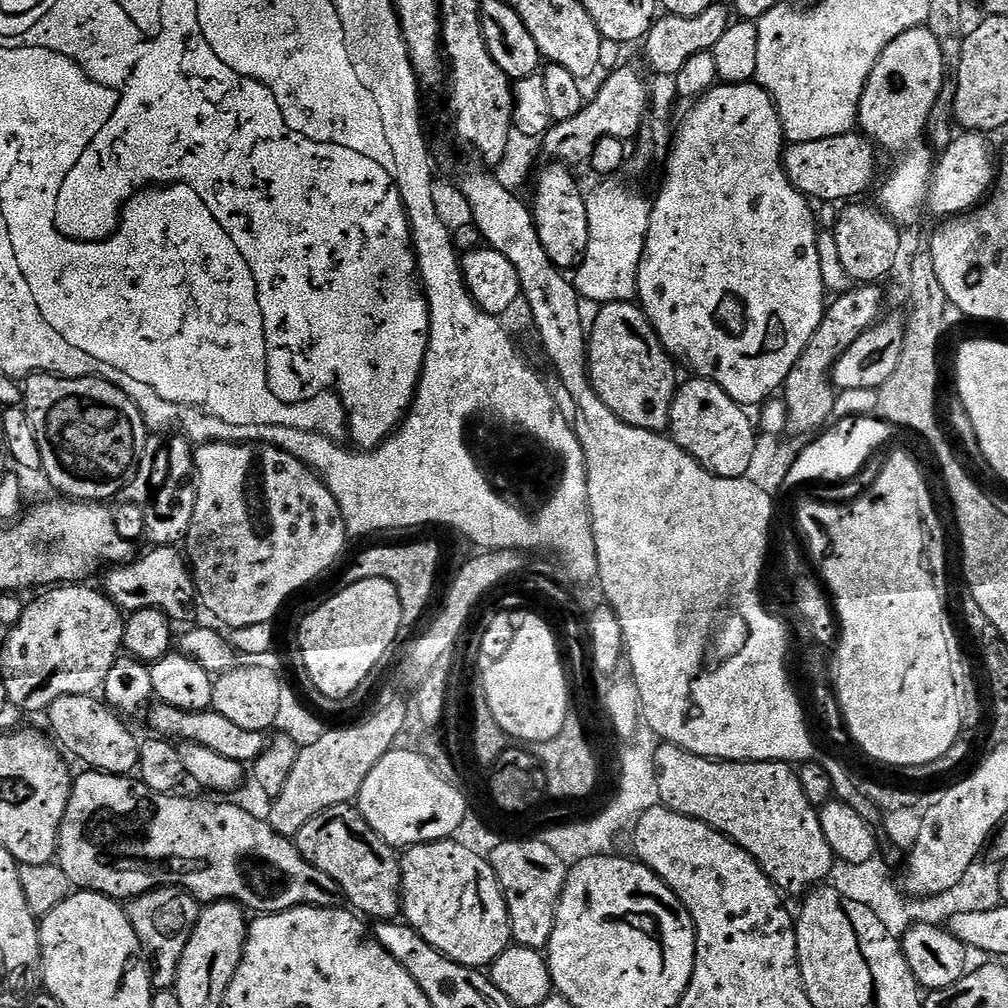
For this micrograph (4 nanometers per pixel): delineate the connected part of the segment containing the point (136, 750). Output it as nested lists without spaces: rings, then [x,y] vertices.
[[[95,695],[58,698],[46,709],[47,716],[55,743],[69,757],[77,756],[89,769],[111,776],[132,776],[139,769],[141,741],[136,740],[135,734],[123,724],[125,721],[103,699]]]

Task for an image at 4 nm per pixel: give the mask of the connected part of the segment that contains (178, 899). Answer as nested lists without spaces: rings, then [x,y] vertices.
[[[169,886],[133,896],[127,901],[126,911],[130,926],[134,926],[134,934],[138,934],[140,949],[150,965],[153,989],[171,989],[176,983],[178,962],[182,962],[182,950],[186,950],[186,942],[190,942],[190,934],[200,917],[201,905],[184,889]]]

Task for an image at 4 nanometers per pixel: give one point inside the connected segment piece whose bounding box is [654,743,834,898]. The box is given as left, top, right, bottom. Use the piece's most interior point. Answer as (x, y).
(759, 803)

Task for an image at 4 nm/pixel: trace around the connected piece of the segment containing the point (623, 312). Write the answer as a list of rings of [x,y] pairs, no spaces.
[[[631,300],[610,302],[599,305],[597,312],[600,313],[597,314],[593,324],[591,321],[588,332],[588,373],[598,398],[602,398],[602,402],[606,402],[606,406],[610,406],[610,410],[614,410],[614,414],[618,414],[618,418],[622,418],[622,422],[626,422],[630,426],[638,426],[642,430],[667,433],[672,403],[678,387],[677,365],[662,346],[654,326],[639,303]]]

